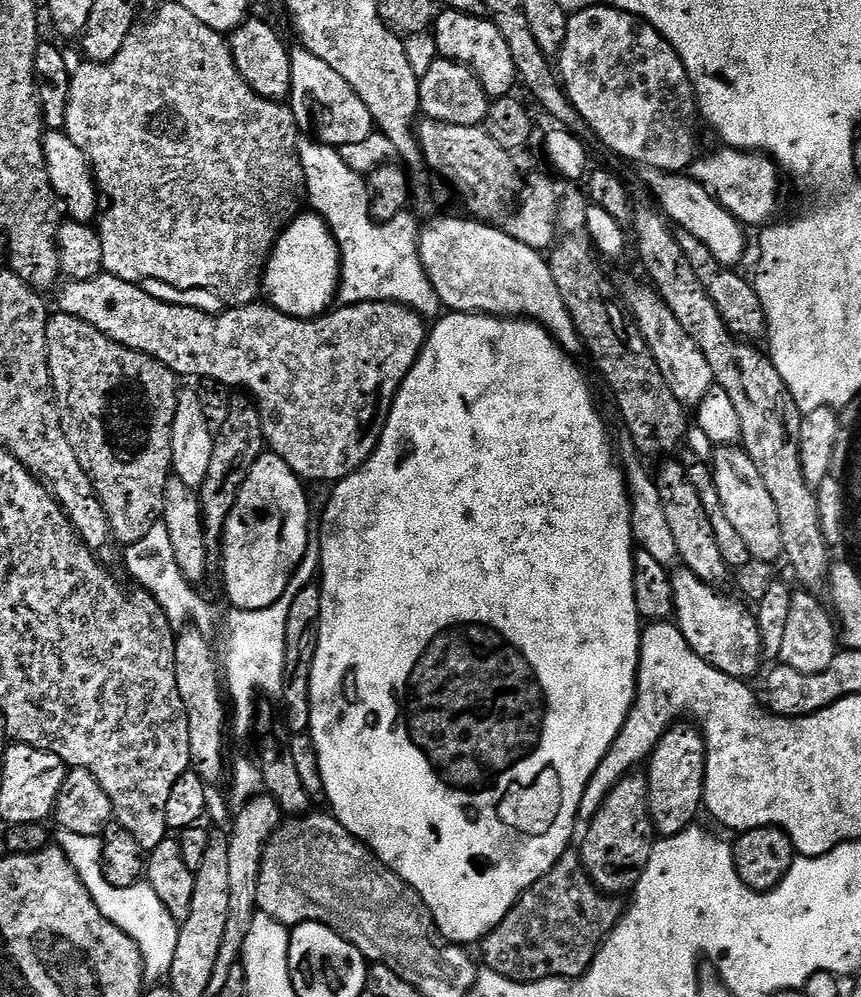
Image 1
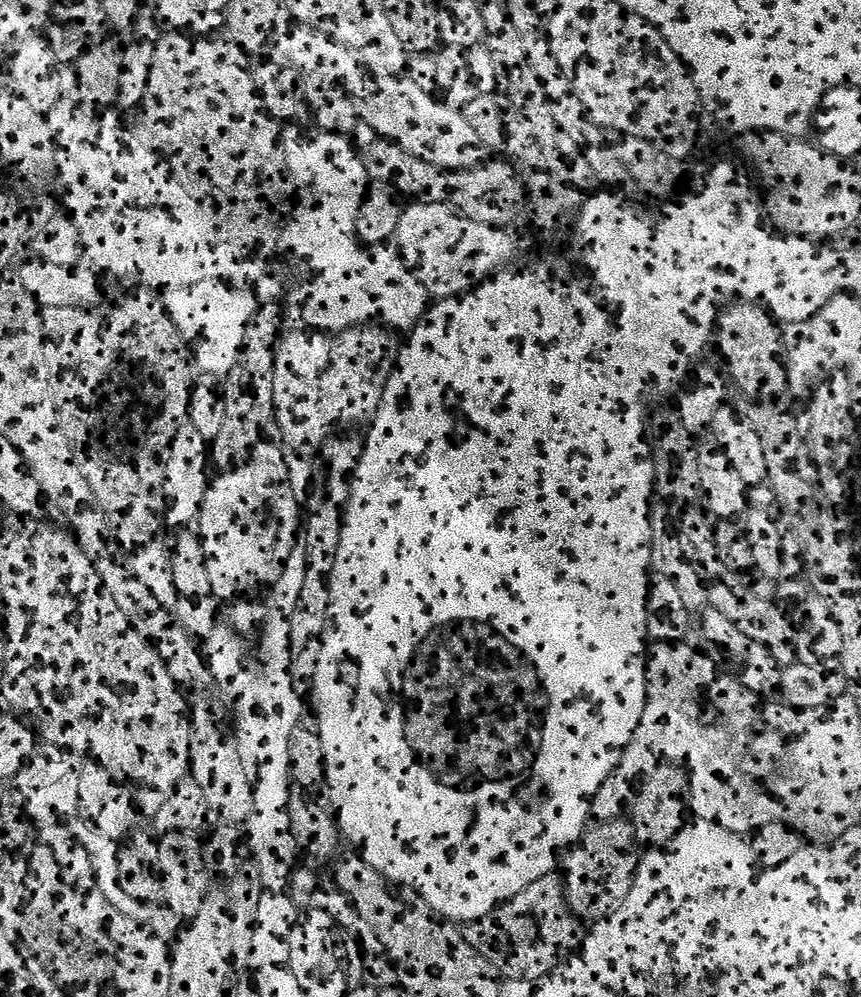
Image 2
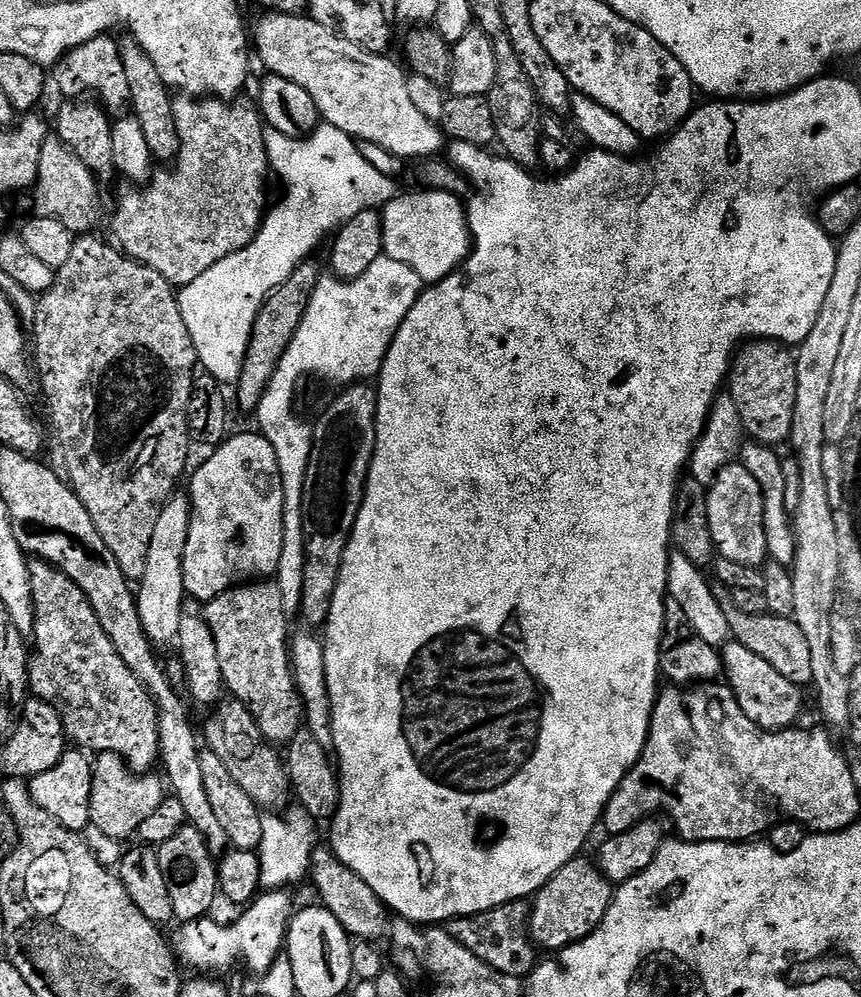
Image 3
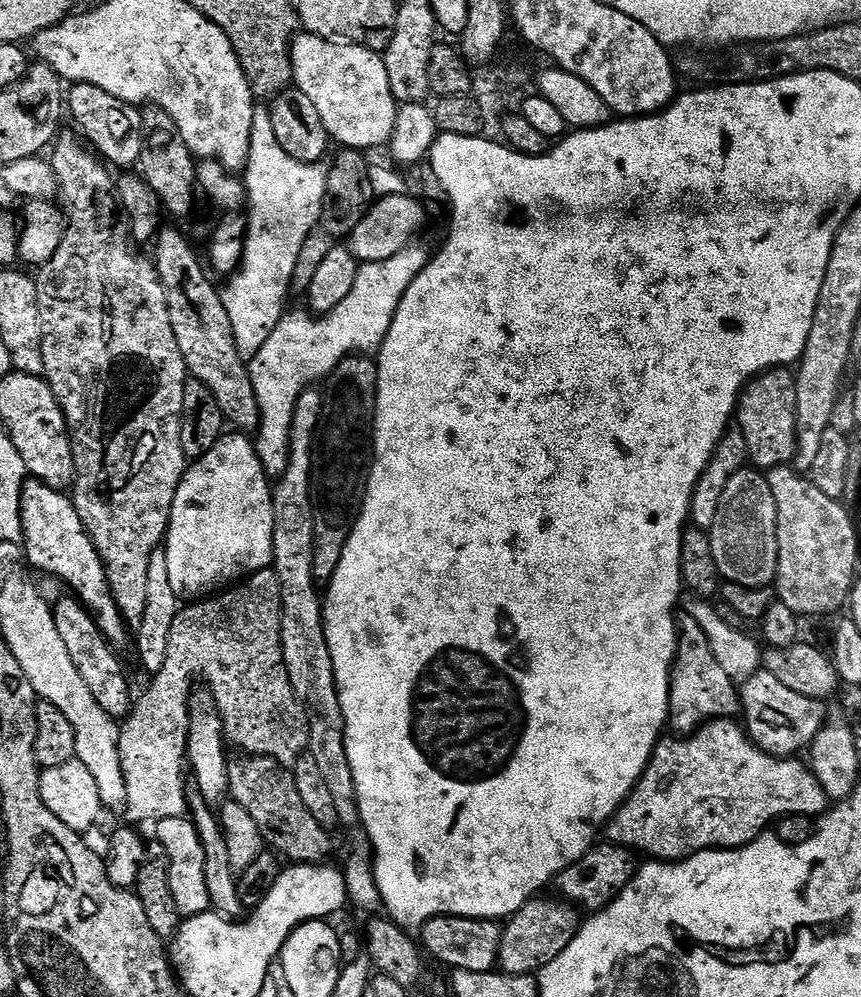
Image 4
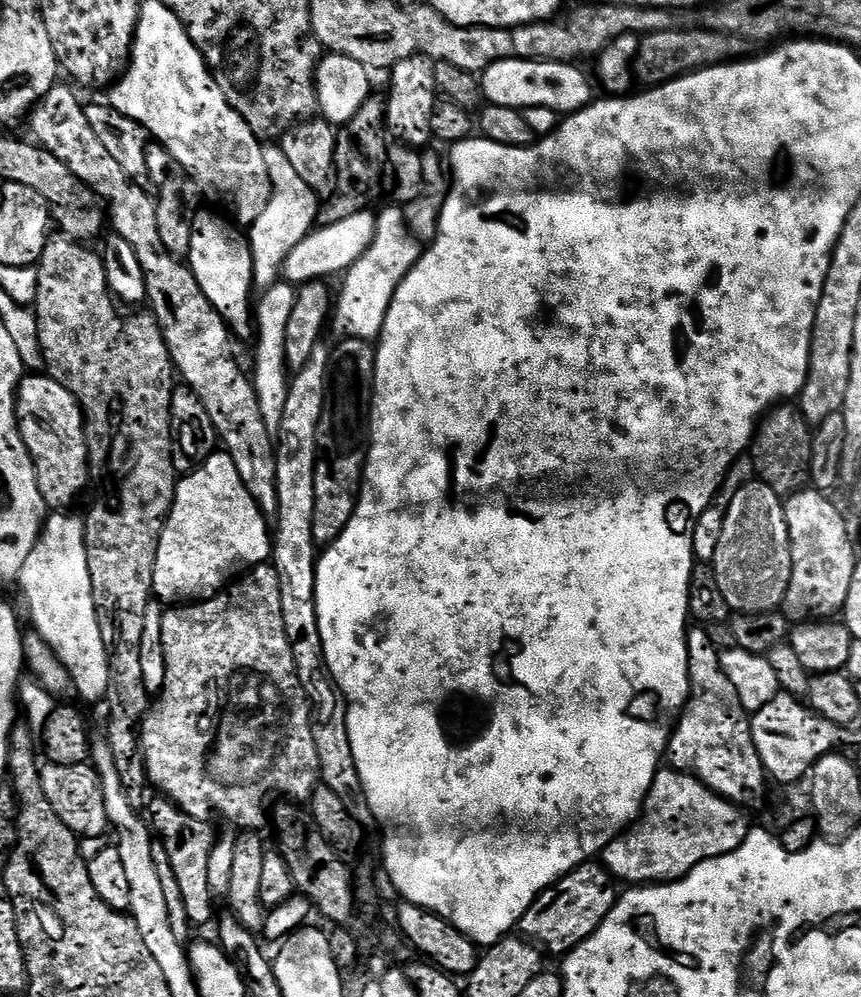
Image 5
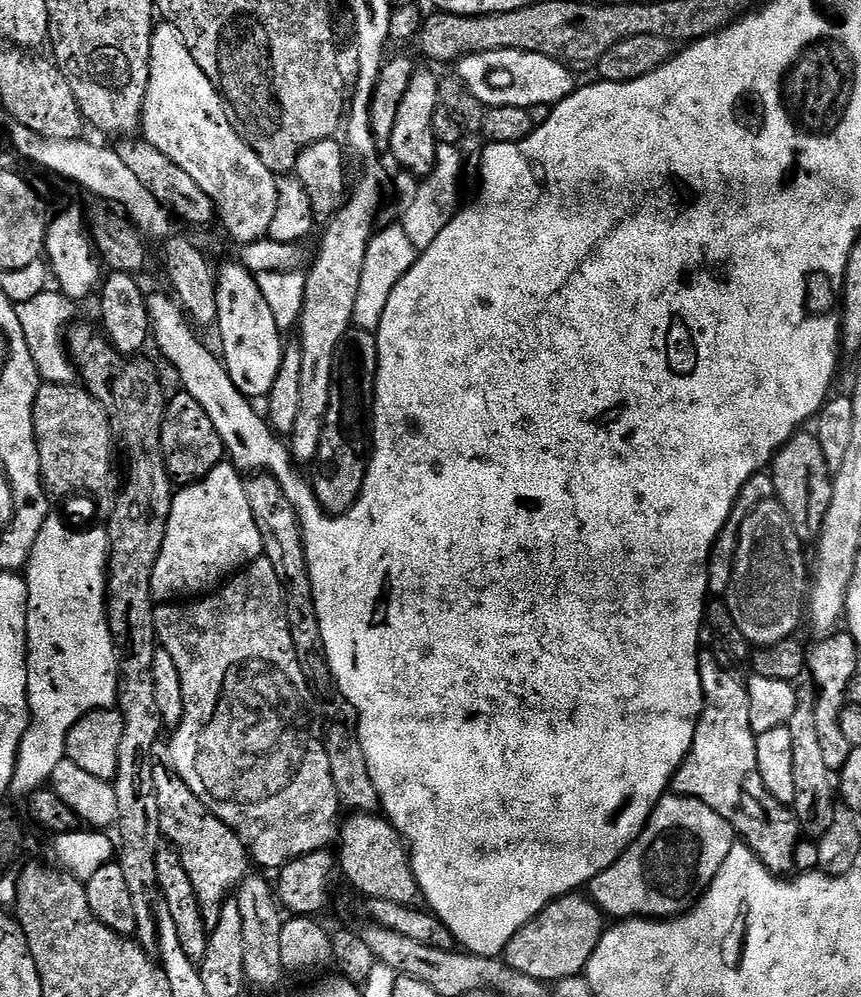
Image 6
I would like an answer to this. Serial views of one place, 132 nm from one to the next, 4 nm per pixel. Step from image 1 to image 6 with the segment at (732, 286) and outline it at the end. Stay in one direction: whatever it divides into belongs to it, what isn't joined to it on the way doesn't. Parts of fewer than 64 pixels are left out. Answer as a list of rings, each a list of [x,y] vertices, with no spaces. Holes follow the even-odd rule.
[[[801,430],[795,436],[791,436],[772,457],[770,475],[776,491],[775,499],[779,500],[780,505],[786,510],[798,538],[805,542],[815,541],[822,530],[822,522],[830,510],[834,475],[826,466],[822,446],[818,446],[815,434]]]

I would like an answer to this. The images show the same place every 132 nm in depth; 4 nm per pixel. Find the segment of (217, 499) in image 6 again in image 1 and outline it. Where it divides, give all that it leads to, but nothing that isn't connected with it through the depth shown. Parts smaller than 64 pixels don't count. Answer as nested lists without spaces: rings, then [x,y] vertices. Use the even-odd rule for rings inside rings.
[[[271,454],[260,456],[258,462],[254,462],[250,474],[246,474],[246,482],[242,482],[238,490],[238,502],[234,502],[230,518],[226,518],[222,541],[224,592],[233,609],[266,610],[274,606],[282,594],[286,594],[286,586],[302,562],[310,539],[308,523],[312,520],[312,512],[308,509],[308,492],[304,488],[307,488],[305,481],[296,476],[294,470],[282,462],[282,458]]]

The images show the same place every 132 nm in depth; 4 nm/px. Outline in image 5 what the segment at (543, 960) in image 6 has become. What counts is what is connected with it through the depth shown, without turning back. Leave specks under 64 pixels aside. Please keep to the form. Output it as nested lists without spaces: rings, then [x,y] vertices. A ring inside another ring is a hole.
[[[589,862],[566,874],[557,884],[552,884],[526,910],[520,919],[518,932],[521,937],[535,942],[545,953],[553,952],[563,958],[586,942],[598,926],[614,910],[618,899],[618,881],[603,863]],[[617,887],[617,888],[616,888]]]

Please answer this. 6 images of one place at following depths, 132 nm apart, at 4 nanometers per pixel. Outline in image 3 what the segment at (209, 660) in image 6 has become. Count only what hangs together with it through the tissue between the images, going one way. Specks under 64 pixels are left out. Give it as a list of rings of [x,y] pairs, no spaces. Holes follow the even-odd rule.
[[[279,583],[242,584],[207,601],[202,611],[214,634],[214,646],[218,646],[227,691],[248,705],[267,740],[276,746],[287,746],[294,734],[302,731],[304,708],[292,680],[292,662],[288,659],[290,614],[284,608]],[[102,752],[95,757],[90,786],[91,827],[102,830],[106,838],[125,842],[139,833],[142,822],[162,806],[166,798],[166,784],[159,775],[137,774],[128,769],[123,758],[113,752]]]

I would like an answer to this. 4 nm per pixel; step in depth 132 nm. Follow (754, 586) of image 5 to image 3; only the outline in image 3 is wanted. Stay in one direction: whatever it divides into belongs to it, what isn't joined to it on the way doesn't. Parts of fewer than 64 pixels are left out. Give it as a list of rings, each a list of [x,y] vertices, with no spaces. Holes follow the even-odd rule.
[[[733,462],[722,466],[718,470],[718,478],[707,488],[708,513],[710,514],[710,534],[716,543],[716,551],[719,559],[738,562],[738,566],[750,566],[760,568],[768,560],[766,550],[766,530],[762,522],[762,488],[754,479],[754,474],[746,470],[746,466],[739,462]]]

